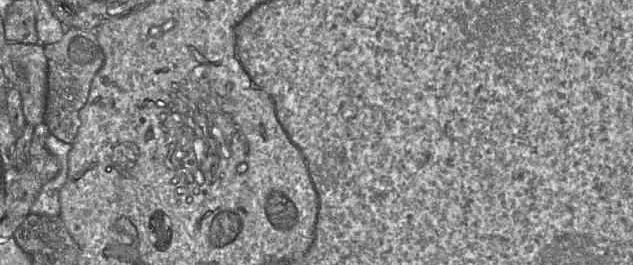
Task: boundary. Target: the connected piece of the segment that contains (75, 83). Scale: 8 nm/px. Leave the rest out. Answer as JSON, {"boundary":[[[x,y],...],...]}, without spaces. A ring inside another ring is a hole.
{"boundary":[[[66,27],[60,41],[43,45],[47,59],[47,95],[44,113],[50,134],[72,144],[80,127],[79,112],[85,105],[93,78],[104,63],[104,53],[94,31]]]}

